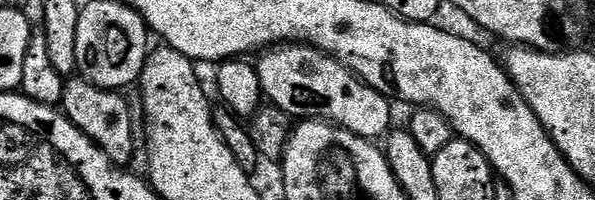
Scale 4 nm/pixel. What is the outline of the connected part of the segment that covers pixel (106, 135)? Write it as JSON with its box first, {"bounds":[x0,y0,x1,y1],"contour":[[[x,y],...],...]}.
{"bounds":[60,79,135,167],"contour":[[[69,79],[65,82],[60,108],[69,122],[83,135],[87,135],[109,156],[110,161],[118,167],[128,166],[128,161],[135,156],[133,147],[133,128],[131,127],[130,102],[124,101],[120,92],[101,89],[84,79]]]}

